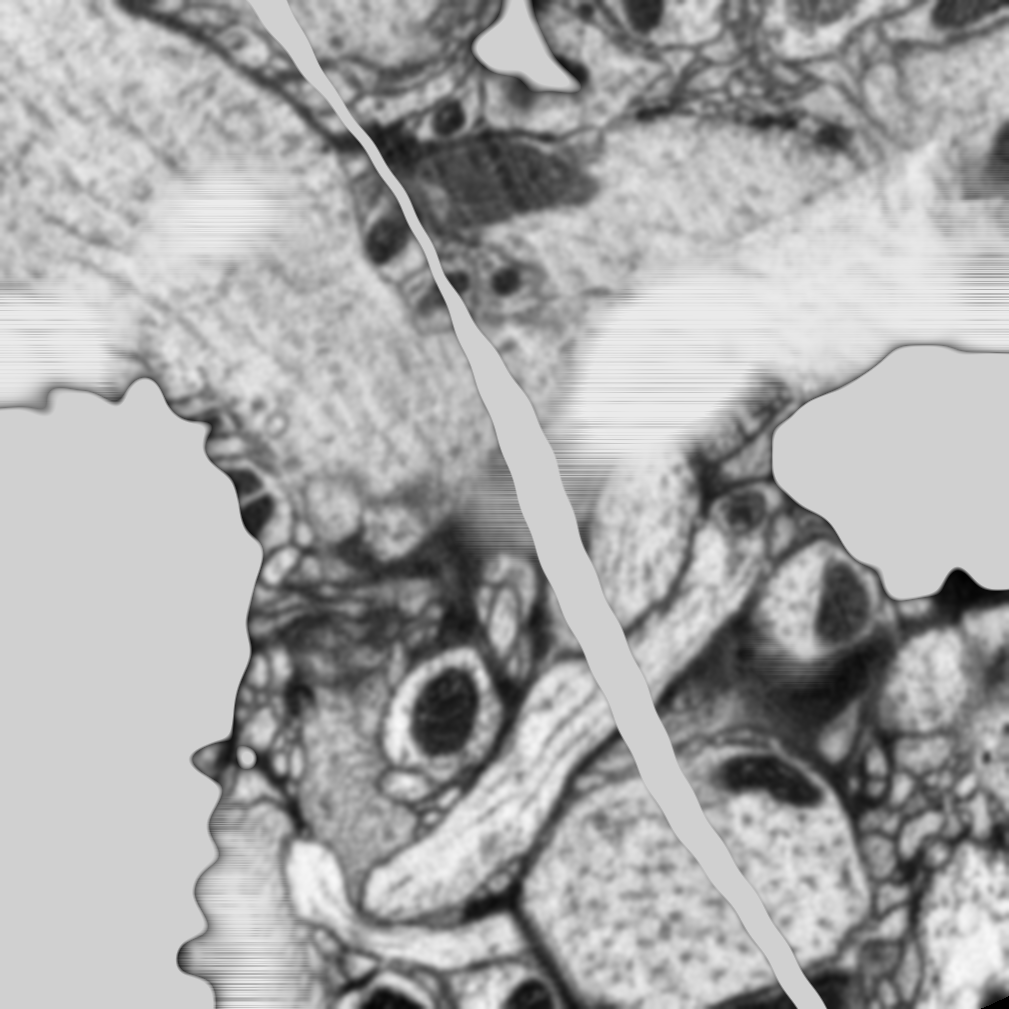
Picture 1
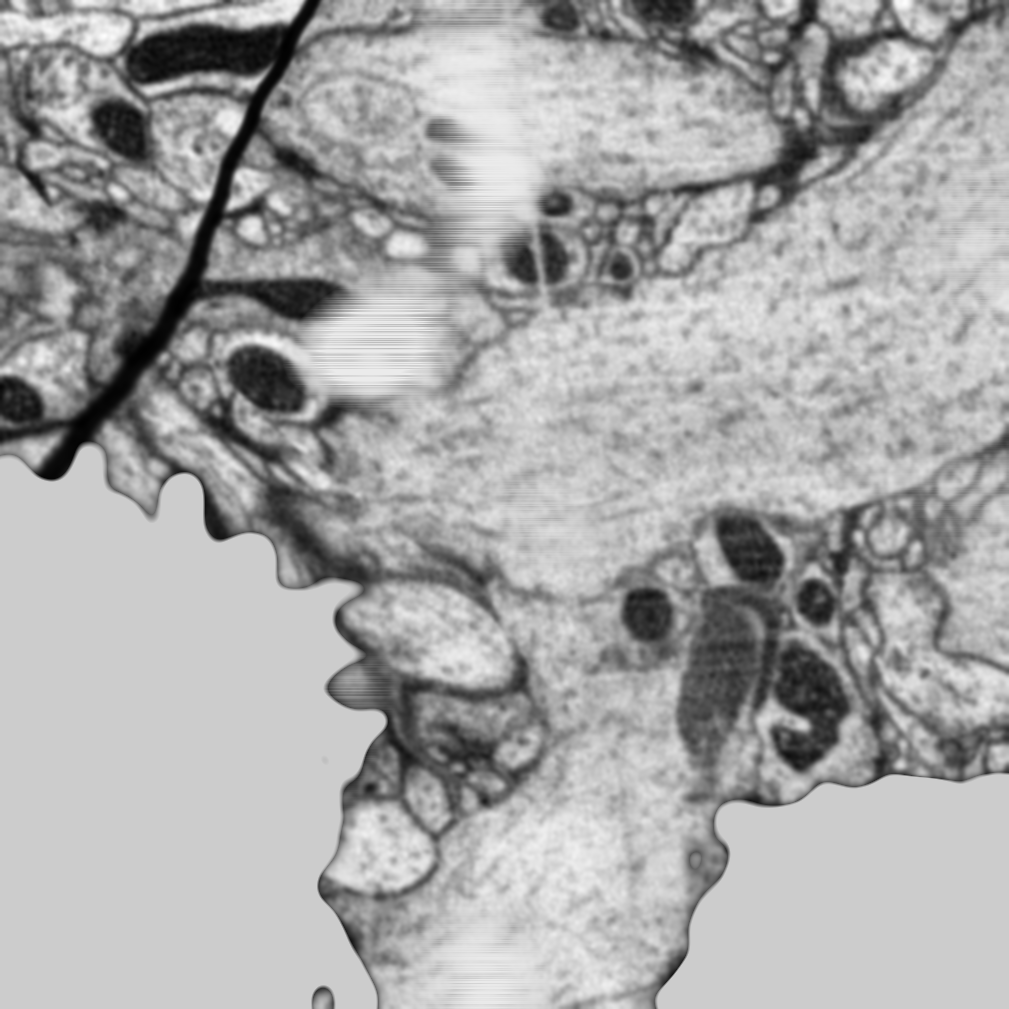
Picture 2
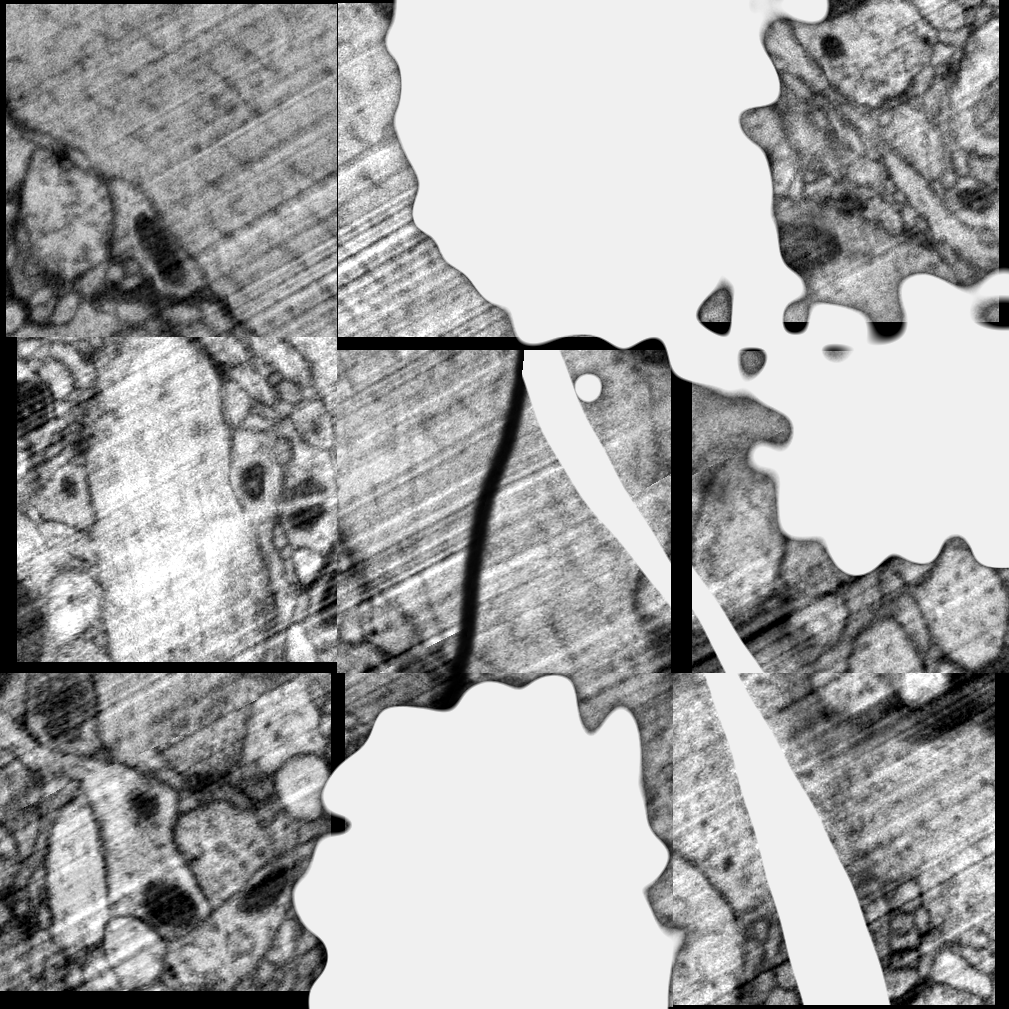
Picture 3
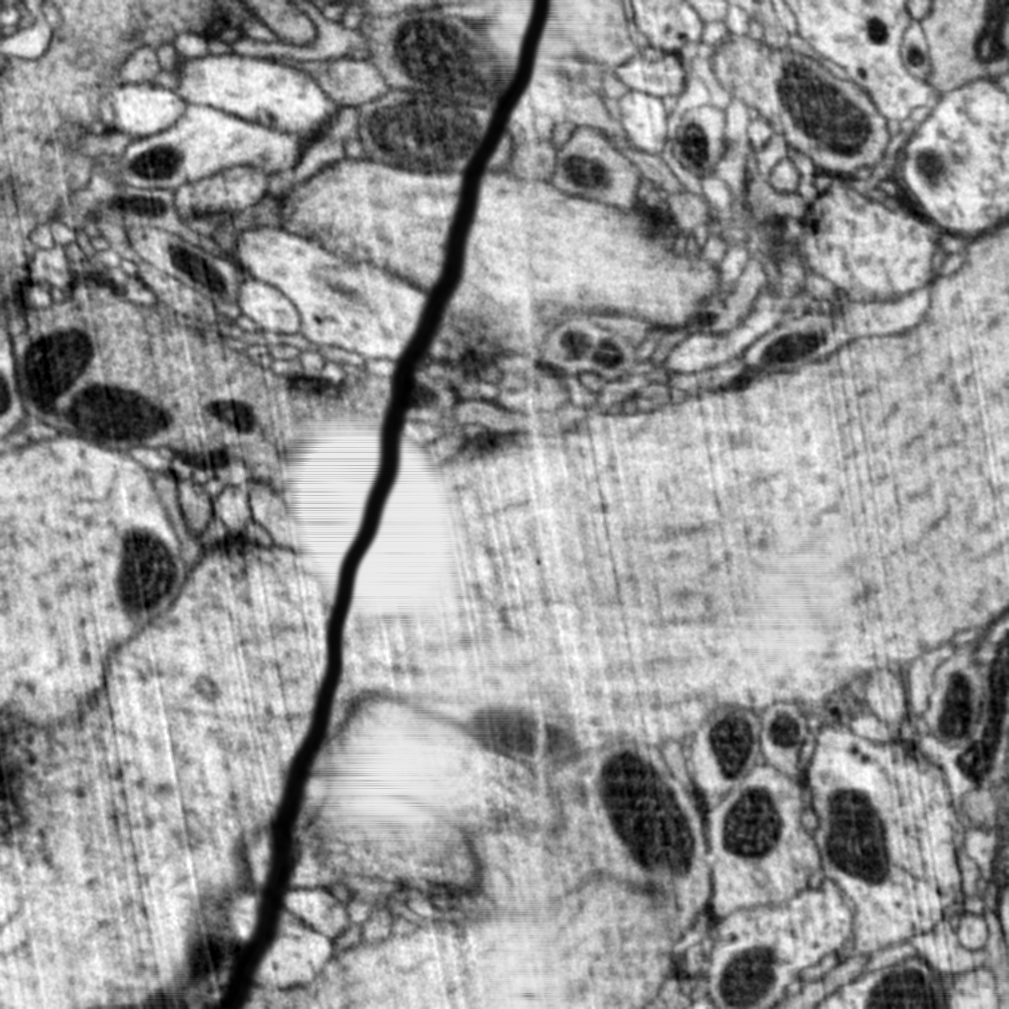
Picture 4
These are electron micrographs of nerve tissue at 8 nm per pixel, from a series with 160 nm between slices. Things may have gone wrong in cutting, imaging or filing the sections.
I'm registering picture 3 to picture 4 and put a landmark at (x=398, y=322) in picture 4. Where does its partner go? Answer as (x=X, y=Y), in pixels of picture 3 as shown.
(x=245, y=688)

